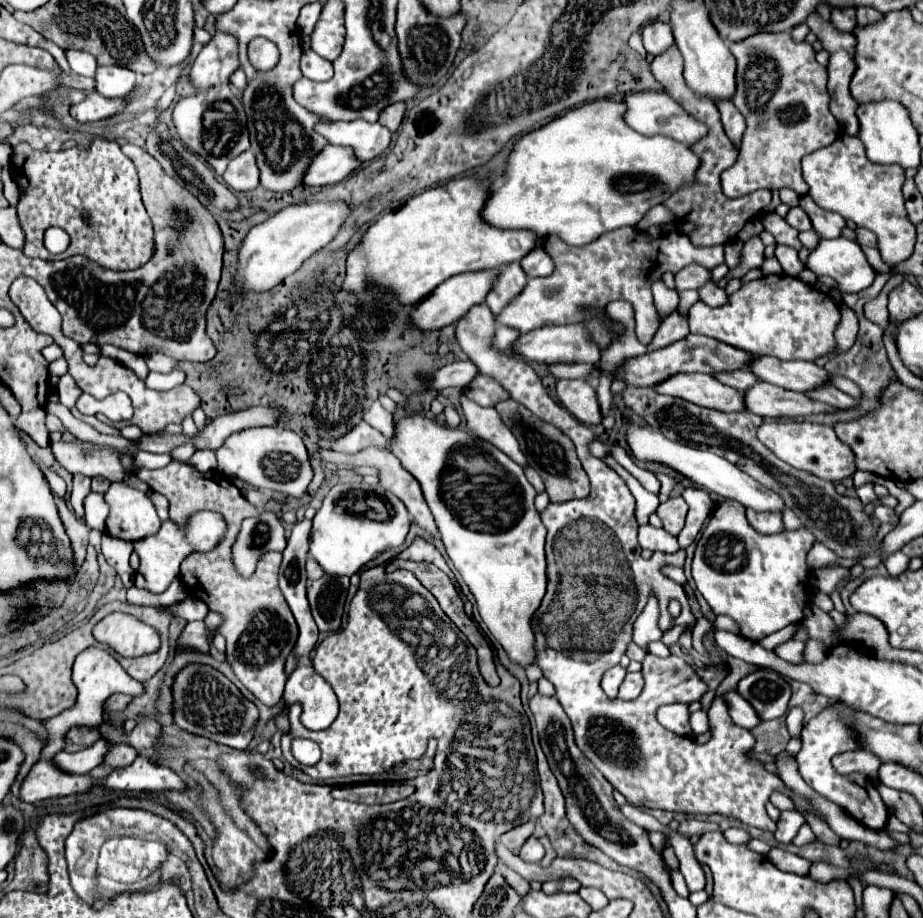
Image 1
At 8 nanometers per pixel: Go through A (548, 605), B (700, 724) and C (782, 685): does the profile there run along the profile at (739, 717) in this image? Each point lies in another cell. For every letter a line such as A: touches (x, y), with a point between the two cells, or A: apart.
A: touches (731, 717)
B: apart
C: touches (749, 703)

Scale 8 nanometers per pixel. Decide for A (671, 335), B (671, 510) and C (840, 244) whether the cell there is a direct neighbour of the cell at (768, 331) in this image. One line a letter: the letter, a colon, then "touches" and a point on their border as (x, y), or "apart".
A: touches (687, 325)
B: apart
C: touches (832, 299)

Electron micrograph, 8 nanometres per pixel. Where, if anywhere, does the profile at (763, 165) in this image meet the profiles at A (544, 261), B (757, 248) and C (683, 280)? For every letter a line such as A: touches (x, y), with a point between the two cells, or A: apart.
A: apart
B: apart
C: apart

